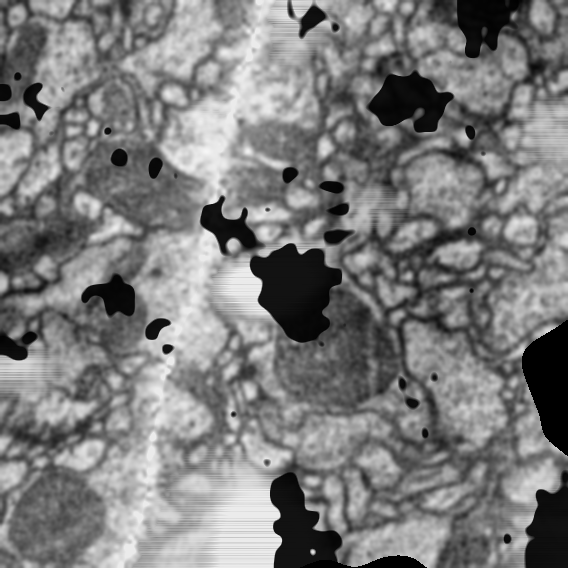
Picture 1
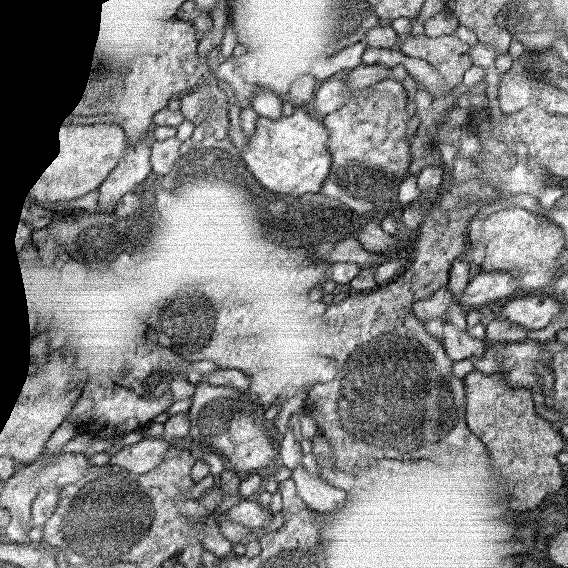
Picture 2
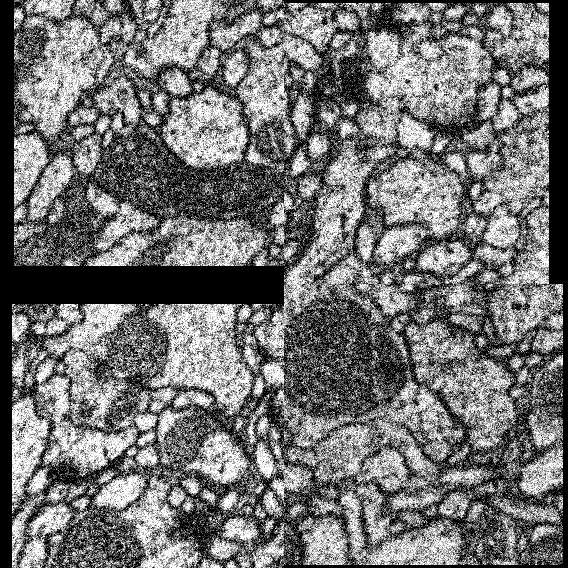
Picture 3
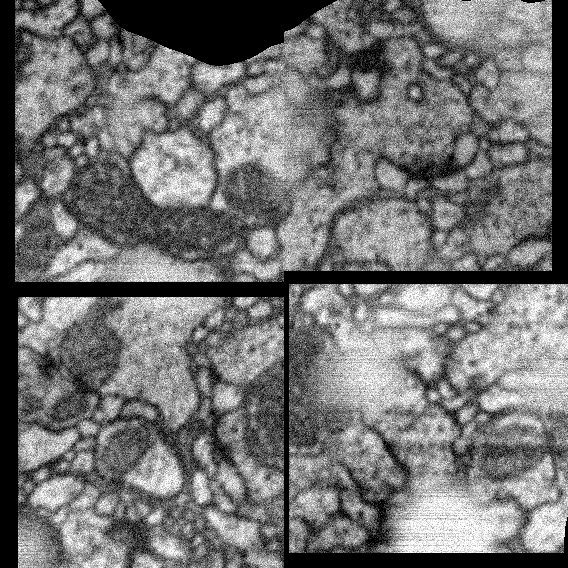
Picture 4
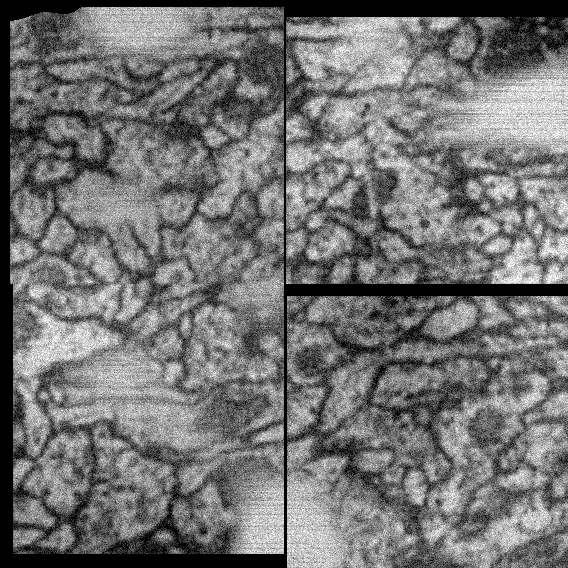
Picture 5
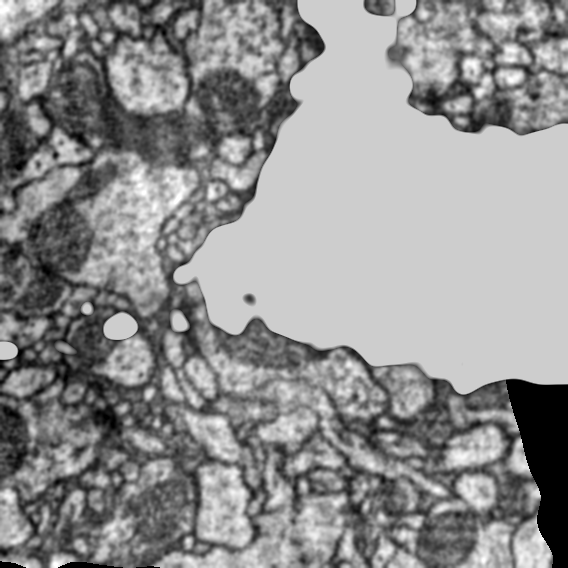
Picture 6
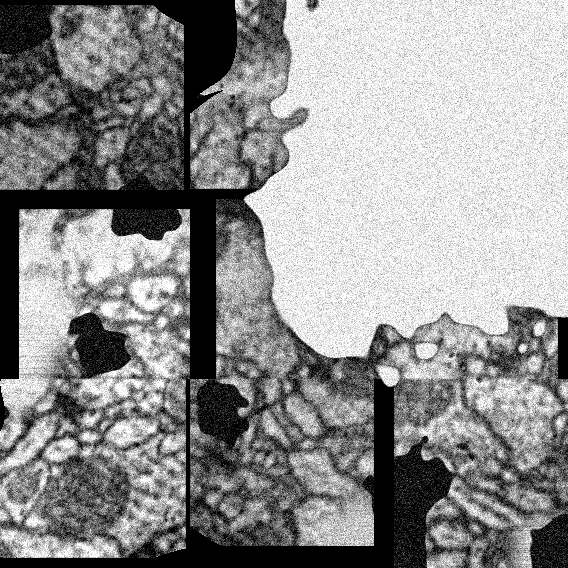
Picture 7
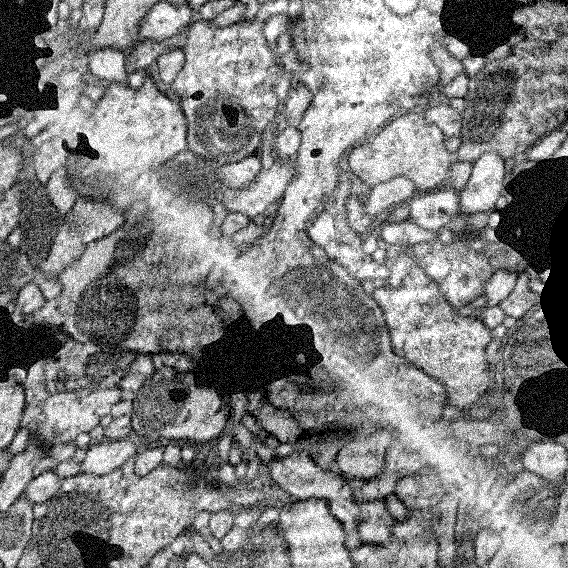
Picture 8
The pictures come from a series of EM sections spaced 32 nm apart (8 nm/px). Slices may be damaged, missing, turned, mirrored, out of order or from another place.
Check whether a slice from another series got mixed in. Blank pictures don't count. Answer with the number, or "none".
5

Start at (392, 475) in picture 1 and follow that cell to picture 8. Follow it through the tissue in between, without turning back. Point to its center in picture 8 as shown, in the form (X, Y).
(360, 460)

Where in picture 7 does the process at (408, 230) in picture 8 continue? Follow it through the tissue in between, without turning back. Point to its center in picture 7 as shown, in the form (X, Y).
(122, 312)

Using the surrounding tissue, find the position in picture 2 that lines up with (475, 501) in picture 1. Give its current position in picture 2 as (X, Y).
(520, 560)

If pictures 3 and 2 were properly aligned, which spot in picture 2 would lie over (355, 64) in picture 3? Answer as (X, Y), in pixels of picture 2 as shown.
(483, 103)

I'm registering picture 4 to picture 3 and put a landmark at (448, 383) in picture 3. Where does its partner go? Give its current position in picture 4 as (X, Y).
(393, 428)

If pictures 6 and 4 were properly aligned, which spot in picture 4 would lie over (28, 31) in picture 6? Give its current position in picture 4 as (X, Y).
(52, 127)

